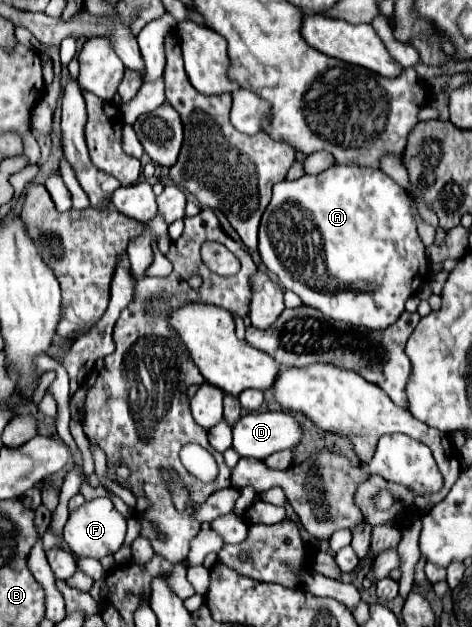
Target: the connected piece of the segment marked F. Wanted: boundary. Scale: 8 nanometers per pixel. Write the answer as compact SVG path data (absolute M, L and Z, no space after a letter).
M103 496L103 498L93 498L83 506L75 508L73 512L69 512L69 520L63 526L63 538L75 554L101 560L103 556L115 554L121 548L125 540L125 530L127 530L125 518L115 510L111 498Z

